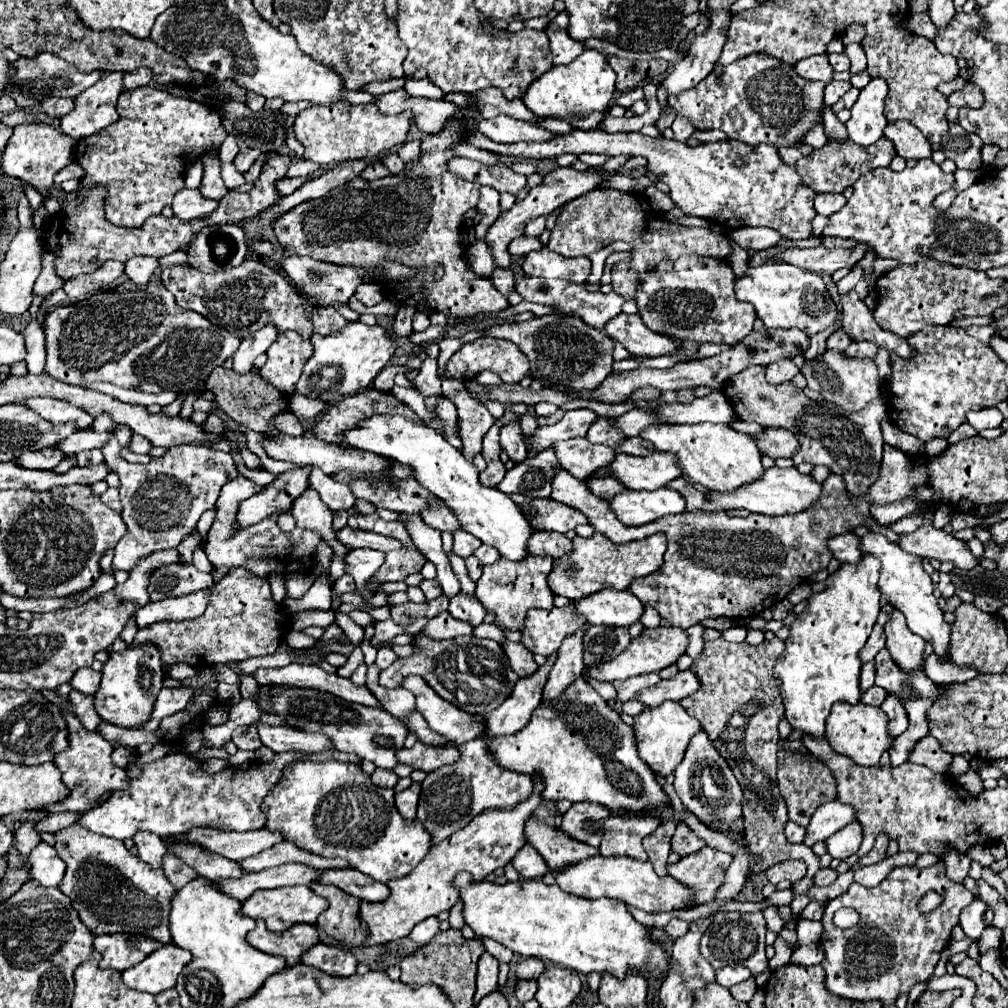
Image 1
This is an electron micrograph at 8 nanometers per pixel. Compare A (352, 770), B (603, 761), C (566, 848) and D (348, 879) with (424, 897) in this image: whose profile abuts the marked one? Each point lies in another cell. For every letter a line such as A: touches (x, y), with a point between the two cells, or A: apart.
A: touches (413, 868)
B: touches (541, 784)
C: touches (524, 827)
D: touches (382, 899)

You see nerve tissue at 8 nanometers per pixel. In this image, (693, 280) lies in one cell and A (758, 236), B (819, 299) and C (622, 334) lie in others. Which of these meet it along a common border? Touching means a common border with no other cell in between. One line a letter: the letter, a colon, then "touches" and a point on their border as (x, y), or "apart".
A: apart
B: touches (743, 301)
C: touches (654, 331)

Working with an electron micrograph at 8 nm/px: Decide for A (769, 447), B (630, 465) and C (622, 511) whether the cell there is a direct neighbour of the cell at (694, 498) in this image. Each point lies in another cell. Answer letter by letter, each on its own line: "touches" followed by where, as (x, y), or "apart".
A: apart
B: touches (673, 479)
C: touches (680, 494)

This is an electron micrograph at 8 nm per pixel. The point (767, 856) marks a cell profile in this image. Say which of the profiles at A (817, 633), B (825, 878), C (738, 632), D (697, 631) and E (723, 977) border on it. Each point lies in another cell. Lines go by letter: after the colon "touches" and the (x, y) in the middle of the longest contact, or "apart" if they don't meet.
A: touches (775, 680)
B: touches (813, 874)
C: touches (732, 641)
D: touches (701, 650)
E: apart

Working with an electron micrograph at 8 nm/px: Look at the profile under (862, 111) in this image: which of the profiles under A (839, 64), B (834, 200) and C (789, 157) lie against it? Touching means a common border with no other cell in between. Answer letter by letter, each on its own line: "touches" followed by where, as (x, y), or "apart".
A: apart
B: apart
C: apart

